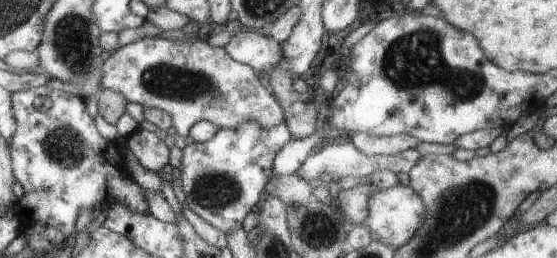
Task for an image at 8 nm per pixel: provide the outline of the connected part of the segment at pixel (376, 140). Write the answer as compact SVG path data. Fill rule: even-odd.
M355 133L349 141L360 153L367 156L394 155L418 145L417 139L405 134L389 137L371 137L365 133Z

